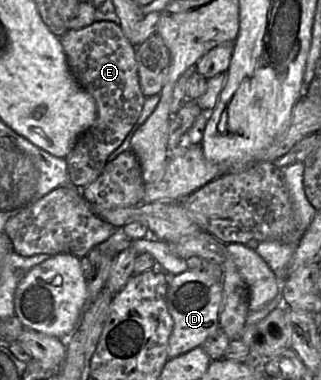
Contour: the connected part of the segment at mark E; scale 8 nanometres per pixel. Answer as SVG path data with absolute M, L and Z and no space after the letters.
M109 21L94 22L79 30L68 30L60 37L60 42L72 74L79 84L92 95L97 104L95 122L79 136L75 146L65 158L69 173L68 185L82 190L101 175L109 155L124 142L142 112L146 97L140 88L136 47L125 37L119 24Z

